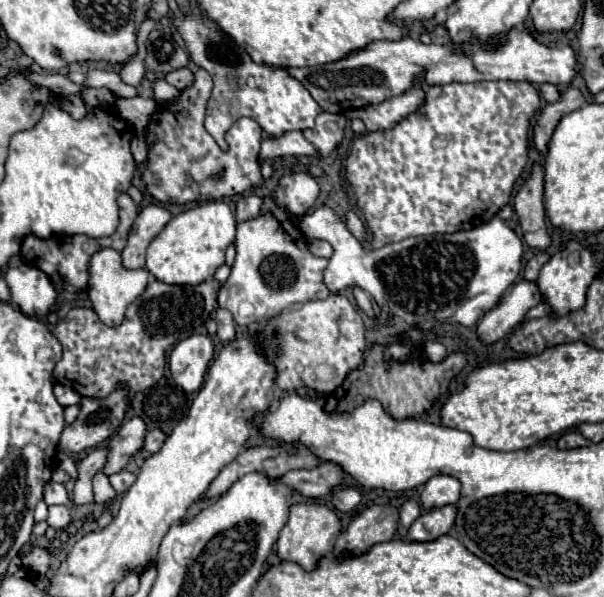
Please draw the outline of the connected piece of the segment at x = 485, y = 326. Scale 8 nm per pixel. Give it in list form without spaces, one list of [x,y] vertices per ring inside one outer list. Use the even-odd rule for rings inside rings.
[[[518,281],[504,293],[500,305],[492,311],[488,311],[482,321],[478,323],[480,339],[486,343],[494,343],[508,335],[516,325],[522,323],[524,315],[530,311],[530,307],[536,307],[542,301],[542,293],[538,289],[536,281]]]

